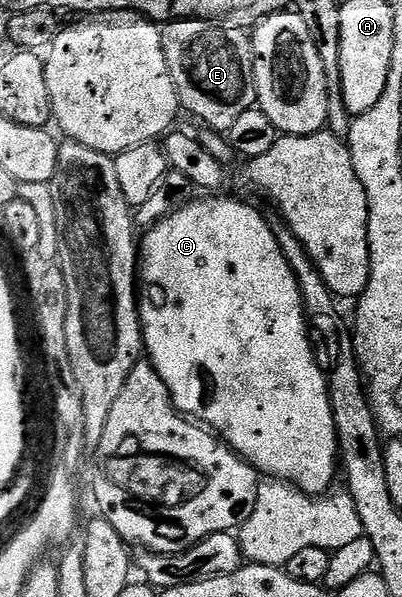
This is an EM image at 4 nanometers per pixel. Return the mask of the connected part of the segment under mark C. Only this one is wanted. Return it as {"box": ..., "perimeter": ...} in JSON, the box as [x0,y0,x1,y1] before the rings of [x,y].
{"box":[138,194,340,496],"perimeter":[[[208,194],[205,200],[192,200],[181,206],[177,212],[164,216],[148,233],[143,233],[138,244],[138,276],[148,287],[148,296],[152,301],[141,299],[140,327],[144,329],[144,352],[154,366],[154,370],[162,378],[174,406],[183,416],[207,426],[215,432],[228,447],[233,448],[247,464],[251,464],[257,472],[268,478],[285,481],[301,492],[310,496],[325,495],[333,487],[336,476],[338,480],[338,461],[340,443],[336,437],[334,414],[328,397],[328,376],[320,369],[316,361],[316,352],[312,349],[312,340],[308,337],[309,317],[304,310],[302,294],[296,281],[290,262],[277,238],[271,232],[265,214],[259,212],[252,204],[244,200],[231,200],[224,194]]]}

